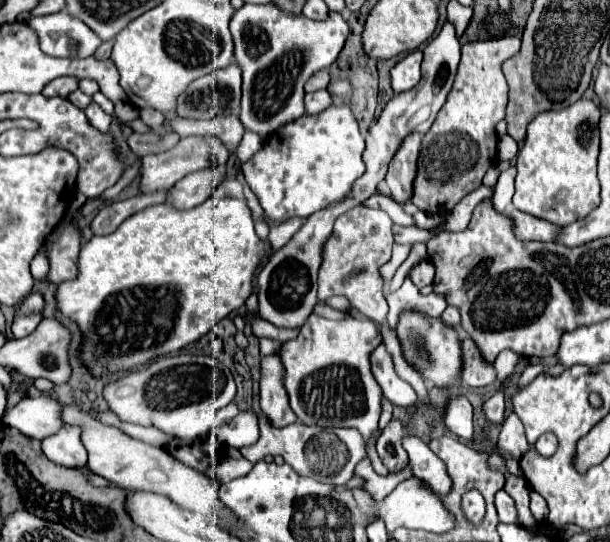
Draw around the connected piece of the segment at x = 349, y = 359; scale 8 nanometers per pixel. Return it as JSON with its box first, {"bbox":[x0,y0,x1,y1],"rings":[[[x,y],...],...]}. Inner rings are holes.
{"bbox":[280,313,384,439],"rings":[[[312,313],[298,337],[280,349],[286,367],[284,385],[298,421],[322,427],[356,427],[368,439],[378,429],[384,399],[370,369],[370,353],[380,343],[382,331],[370,319],[330,321]]]}

